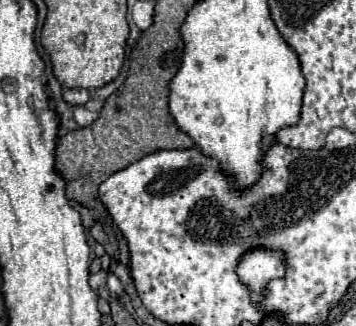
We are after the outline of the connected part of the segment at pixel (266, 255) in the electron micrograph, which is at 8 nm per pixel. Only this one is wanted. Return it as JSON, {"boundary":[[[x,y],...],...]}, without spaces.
{"boundary":[[[257,246],[241,256],[235,272],[249,290],[251,302],[259,304],[261,300],[265,300],[265,290],[269,282],[275,278],[285,278],[285,268],[287,258],[281,250],[269,250]]]}

